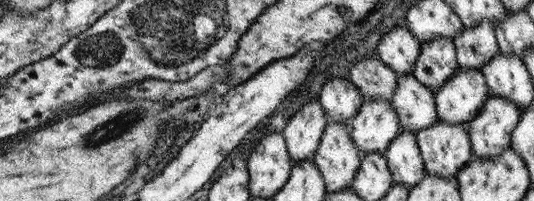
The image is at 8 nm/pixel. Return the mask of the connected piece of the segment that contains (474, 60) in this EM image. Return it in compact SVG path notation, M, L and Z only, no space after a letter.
M483 19L475 27L463 27L463 31L457 37L453 37L459 67L483 69L499 53L493 29L493 23Z

